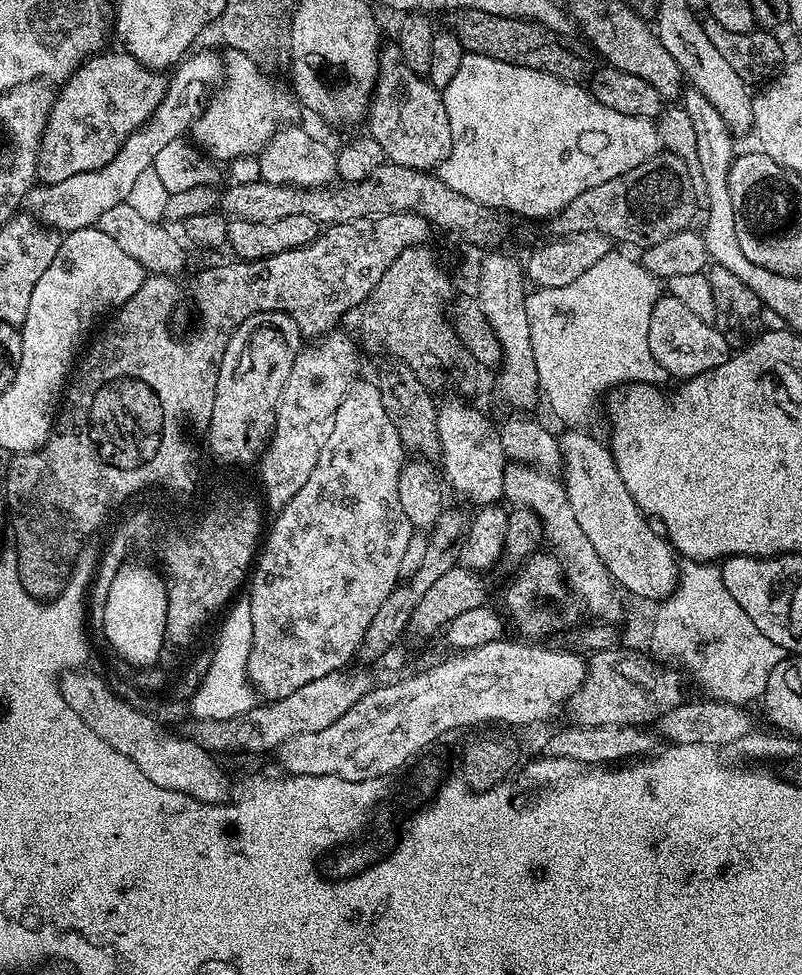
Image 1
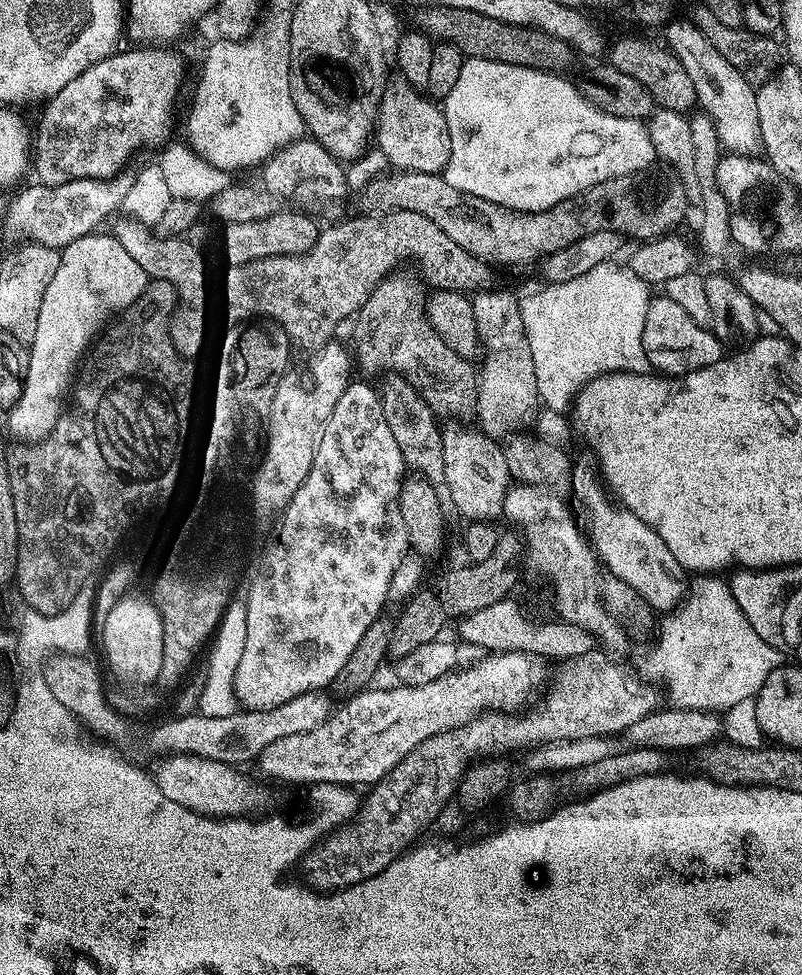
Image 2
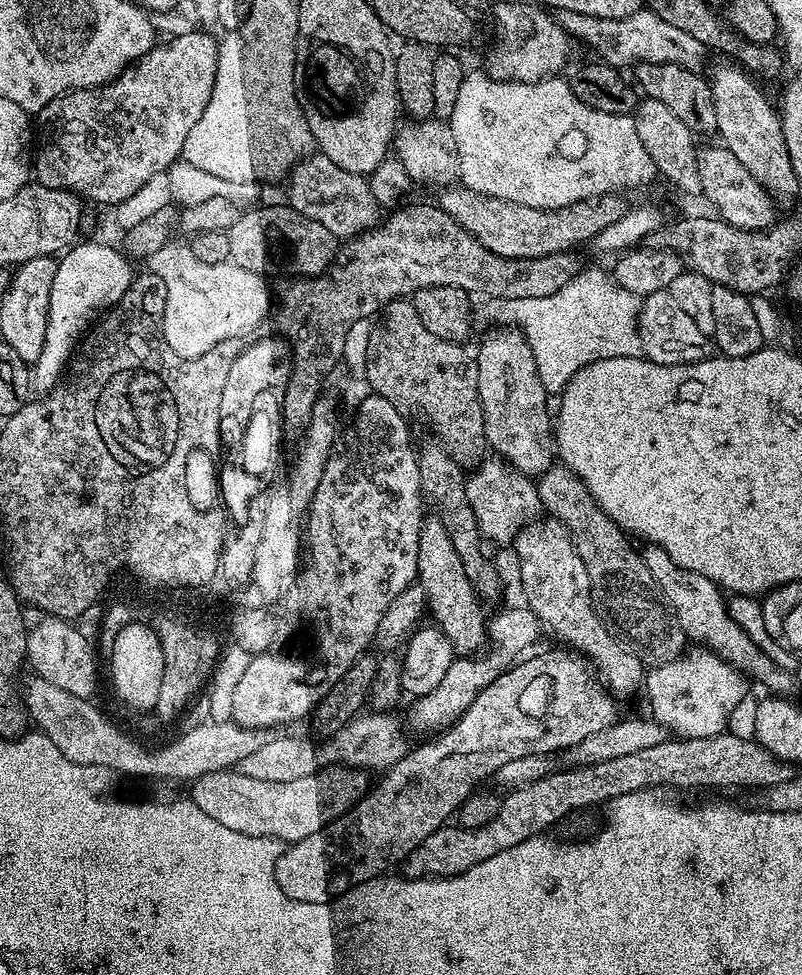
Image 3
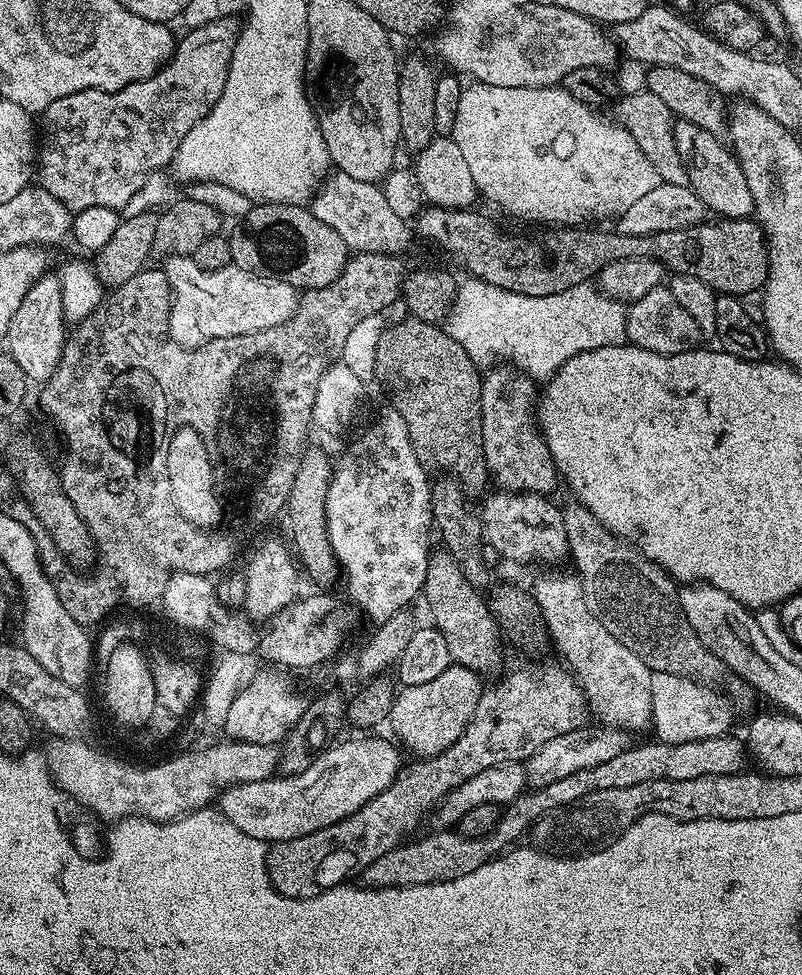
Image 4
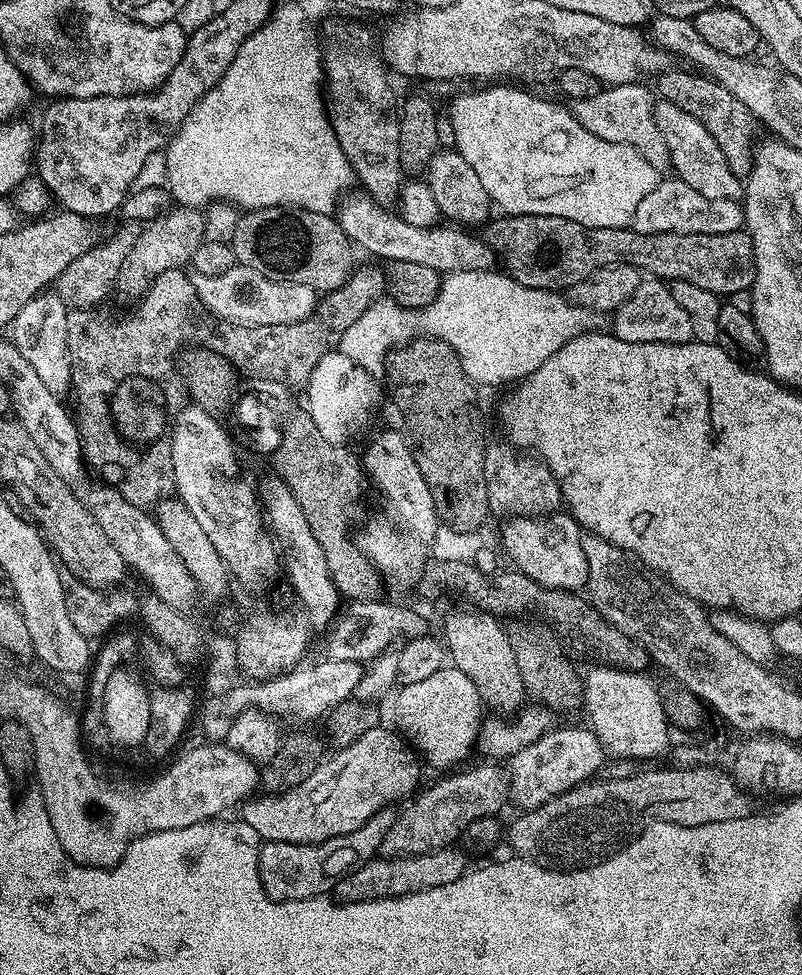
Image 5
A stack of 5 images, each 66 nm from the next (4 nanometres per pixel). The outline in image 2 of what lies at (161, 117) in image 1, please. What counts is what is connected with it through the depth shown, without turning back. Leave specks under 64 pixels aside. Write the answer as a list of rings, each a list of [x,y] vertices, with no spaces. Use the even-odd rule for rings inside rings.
[[[125,170],[110,180],[71,180],[58,186],[32,182],[29,188],[22,189],[13,198],[4,216],[4,228],[16,242],[63,250],[70,242],[93,235],[107,216],[115,217],[121,211],[123,199],[134,180],[135,175]]]

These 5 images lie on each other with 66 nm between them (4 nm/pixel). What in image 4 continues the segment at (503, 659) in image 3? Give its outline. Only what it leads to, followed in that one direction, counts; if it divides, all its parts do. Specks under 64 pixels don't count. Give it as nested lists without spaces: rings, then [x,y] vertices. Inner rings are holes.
[[[451,664],[429,682],[401,687],[388,715],[388,726],[398,736],[397,741],[420,758],[446,751],[472,720],[482,691],[480,680],[479,673],[460,664]]]

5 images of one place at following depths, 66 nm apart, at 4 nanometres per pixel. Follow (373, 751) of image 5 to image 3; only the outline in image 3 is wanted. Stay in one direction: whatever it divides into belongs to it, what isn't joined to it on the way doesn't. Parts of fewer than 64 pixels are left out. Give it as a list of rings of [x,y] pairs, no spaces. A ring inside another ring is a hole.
[[[324,766],[319,772],[294,778],[294,782],[262,782],[246,778],[238,770],[207,772],[191,781],[191,803],[197,804],[202,814],[222,822],[230,830],[247,836],[273,836],[281,842],[310,838],[348,811],[370,787],[369,773],[347,766]]]

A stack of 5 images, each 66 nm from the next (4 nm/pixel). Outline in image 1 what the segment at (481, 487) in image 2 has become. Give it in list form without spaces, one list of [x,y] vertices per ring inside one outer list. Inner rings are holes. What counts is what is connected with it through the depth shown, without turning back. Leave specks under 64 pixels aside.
[[[452,400],[437,407],[436,426],[440,443],[438,464],[447,487],[449,484],[458,495],[465,496],[472,506],[495,505],[504,494],[506,463],[497,425],[492,425],[478,409],[460,400]]]

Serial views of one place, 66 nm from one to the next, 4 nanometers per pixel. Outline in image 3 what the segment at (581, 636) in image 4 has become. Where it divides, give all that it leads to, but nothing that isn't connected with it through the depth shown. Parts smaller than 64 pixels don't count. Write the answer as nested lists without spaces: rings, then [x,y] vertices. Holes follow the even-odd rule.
[[[536,518],[529,522],[521,532],[516,534],[514,549],[520,558],[520,588],[524,591],[523,603],[537,616],[541,625],[548,628],[573,653],[579,654],[588,661],[605,688],[617,698],[632,696],[641,691],[646,675],[645,661],[641,660],[629,645],[621,642],[596,613],[592,604],[590,590],[590,574],[586,566],[582,566],[582,558],[578,558],[578,550],[574,550],[572,537],[565,530],[560,520],[553,518]]]

